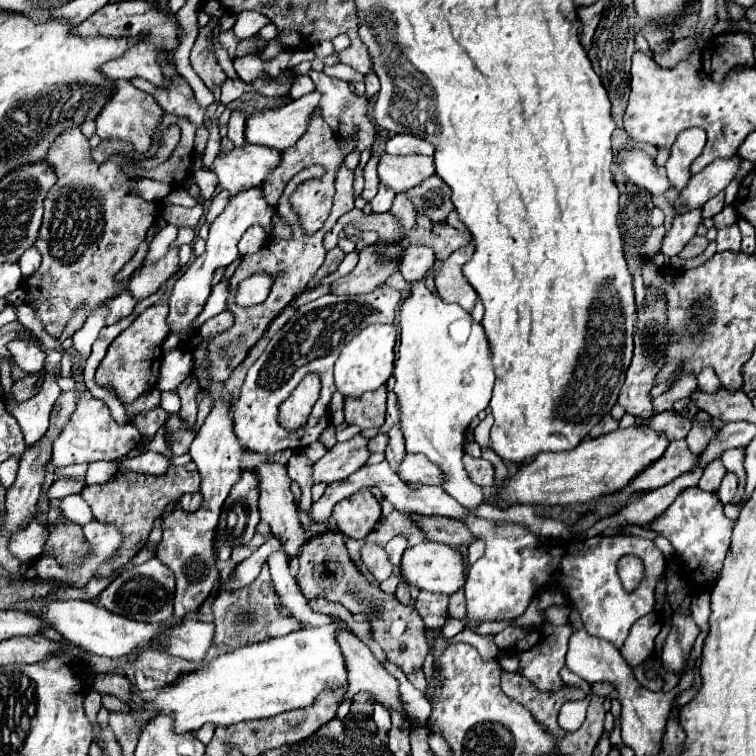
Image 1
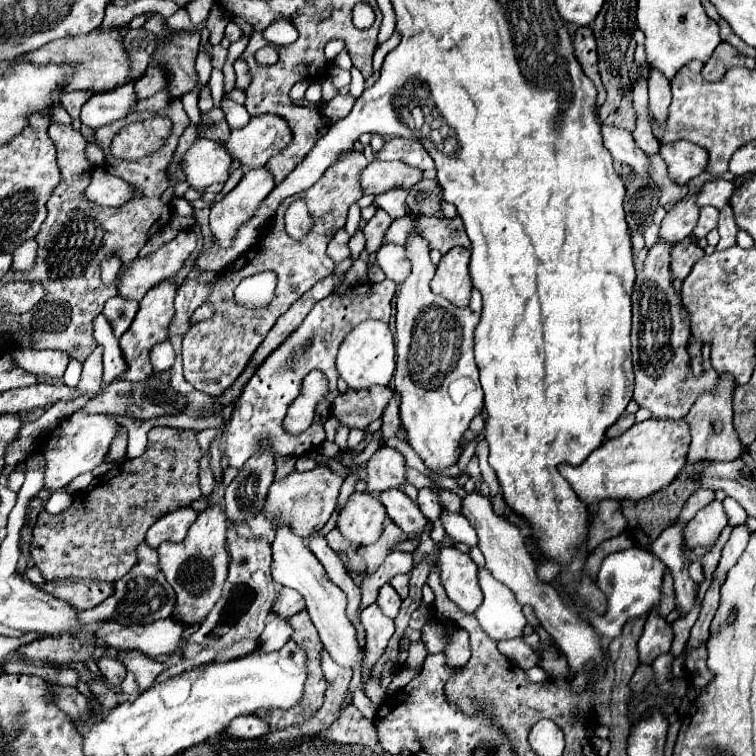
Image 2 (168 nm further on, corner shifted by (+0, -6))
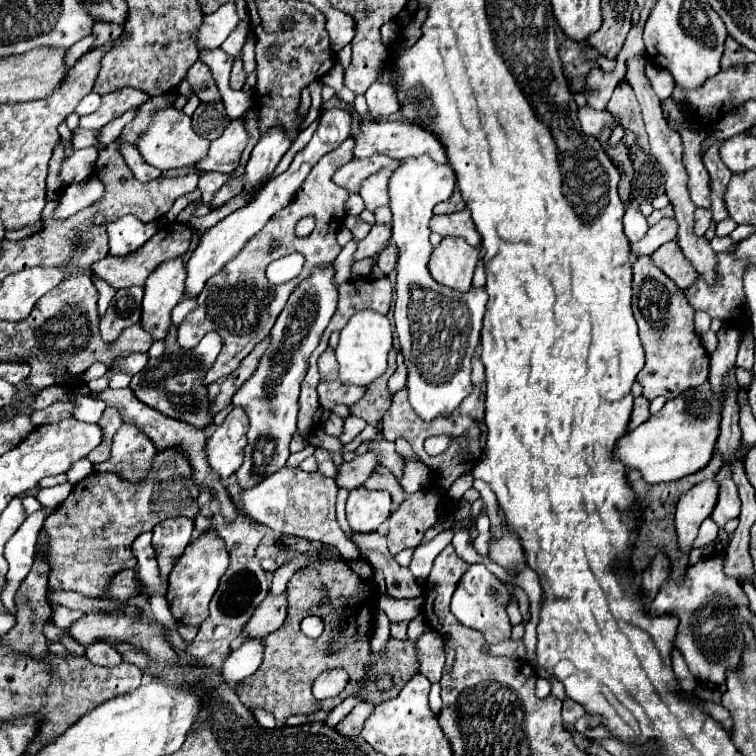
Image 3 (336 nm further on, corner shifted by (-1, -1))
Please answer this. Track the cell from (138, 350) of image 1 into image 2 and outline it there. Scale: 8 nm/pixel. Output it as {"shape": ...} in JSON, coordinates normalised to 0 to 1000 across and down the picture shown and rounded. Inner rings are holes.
{"shape":[[[231,366],[218,369],[218,372],[208,374],[202,382],[197,382],[197,388],[187,396],[187,406],[184,406],[184,411],[179,417],[179,425],[173,427],[171,438],[157,448],[165,478],[171,480],[171,491],[165,493],[168,504],[192,504],[202,493],[202,485],[200,485],[200,478],[197,478],[197,464],[202,462],[202,456],[221,448],[224,425],[226,425],[226,419],[231,414],[231,406],[229,406],[231,388],[234,388]]]}

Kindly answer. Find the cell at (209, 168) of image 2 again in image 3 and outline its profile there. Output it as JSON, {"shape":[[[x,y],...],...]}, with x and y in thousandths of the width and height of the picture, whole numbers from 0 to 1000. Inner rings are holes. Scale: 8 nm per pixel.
{"shape":[[[222,140],[217,146],[209,146],[201,153],[201,164],[196,175],[183,185],[183,201],[188,209],[212,225],[225,225],[225,222],[243,222],[243,220],[259,220],[267,209],[272,209],[272,196],[278,196],[278,185],[262,180],[251,159],[243,148],[233,146],[230,140]]]}

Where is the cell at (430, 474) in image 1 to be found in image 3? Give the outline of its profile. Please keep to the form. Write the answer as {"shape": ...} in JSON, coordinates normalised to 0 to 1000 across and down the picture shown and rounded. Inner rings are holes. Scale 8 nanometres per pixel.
{"shape":[[[484,598],[471,603],[466,611],[455,611],[450,616],[450,624],[444,630],[444,638],[450,646],[476,646],[481,643],[484,632],[489,632],[489,627],[495,624],[495,619],[503,616],[500,601],[497,598]]]}

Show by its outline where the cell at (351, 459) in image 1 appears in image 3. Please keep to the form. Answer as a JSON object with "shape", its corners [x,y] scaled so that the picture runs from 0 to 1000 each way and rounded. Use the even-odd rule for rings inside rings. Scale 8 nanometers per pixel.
{"shape":[[[376,616],[365,627],[347,635],[341,643],[323,648],[317,653],[320,677],[328,680],[333,688],[360,698],[368,706],[389,706],[405,714],[434,717],[444,722],[455,741],[474,741],[476,730],[468,717],[450,701],[444,688],[444,653],[447,643],[442,632],[431,632],[423,624],[402,624],[399,619],[381,619]]]}

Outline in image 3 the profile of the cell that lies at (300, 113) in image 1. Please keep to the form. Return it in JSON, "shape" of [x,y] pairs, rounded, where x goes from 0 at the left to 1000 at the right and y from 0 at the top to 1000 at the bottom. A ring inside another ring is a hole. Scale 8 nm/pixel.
{"shape":[[[312,156],[299,167],[296,177],[278,190],[275,206],[262,214],[262,225],[267,228],[294,228],[304,230],[315,222],[315,209],[328,190],[328,172],[323,167],[323,156]]]}

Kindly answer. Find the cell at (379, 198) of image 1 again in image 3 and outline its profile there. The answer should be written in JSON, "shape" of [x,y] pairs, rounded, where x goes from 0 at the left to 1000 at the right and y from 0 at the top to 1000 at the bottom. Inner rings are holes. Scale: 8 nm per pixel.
{"shape":[[[495,296],[489,310],[474,320],[474,331],[468,336],[468,344],[497,339],[505,328],[511,328],[513,317],[516,317],[516,296]]]}

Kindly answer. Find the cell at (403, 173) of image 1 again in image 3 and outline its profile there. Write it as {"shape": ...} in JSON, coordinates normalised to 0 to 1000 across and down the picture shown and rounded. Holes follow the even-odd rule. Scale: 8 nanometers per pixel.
{"shape":[[[489,206],[489,209],[468,209],[466,214],[455,217],[452,222],[447,222],[447,228],[442,230],[442,241],[452,249],[460,249],[463,254],[474,254],[474,246],[479,246],[479,241],[500,228],[513,222],[516,228],[521,228],[529,220],[529,212],[521,212],[516,206]]]}

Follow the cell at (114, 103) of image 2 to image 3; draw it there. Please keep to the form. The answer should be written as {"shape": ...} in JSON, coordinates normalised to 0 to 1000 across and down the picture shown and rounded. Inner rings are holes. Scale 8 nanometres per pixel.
{"shape":[[[119,122],[106,138],[103,138],[103,143],[101,143],[101,148],[106,151],[106,153],[114,153],[114,151],[122,151],[124,146],[130,146],[130,140],[135,138],[135,127],[130,127],[127,122]]]}

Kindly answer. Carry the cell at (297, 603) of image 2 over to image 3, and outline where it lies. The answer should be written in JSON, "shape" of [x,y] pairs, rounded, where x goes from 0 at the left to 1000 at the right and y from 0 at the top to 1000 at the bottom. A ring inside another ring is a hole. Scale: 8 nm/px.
{"shape":[[[378,786],[354,788],[333,812],[328,825],[323,828],[325,841],[341,841],[349,844],[352,839],[368,833],[373,823],[378,820]]]}

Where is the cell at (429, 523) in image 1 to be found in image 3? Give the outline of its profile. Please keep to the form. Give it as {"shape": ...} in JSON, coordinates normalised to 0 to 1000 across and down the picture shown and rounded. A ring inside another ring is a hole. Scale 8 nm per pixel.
{"shape":[[[500,616],[497,624],[484,635],[481,643],[489,646],[489,648],[511,648],[511,651],[516,651],[519,664],[521,664],[524,669],[529,669],[529,667],[537,661],[537,653],[534,653],[529,638],[526,638],[526,635],[516,627],[516,622],[511,622],[508,616]]]}

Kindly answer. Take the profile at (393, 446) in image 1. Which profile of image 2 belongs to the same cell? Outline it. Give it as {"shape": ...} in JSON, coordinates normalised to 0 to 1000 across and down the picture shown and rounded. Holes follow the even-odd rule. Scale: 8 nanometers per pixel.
{"shape":[[[525,517],[520,520],[517,530],[512,533],[504,557],[507,557],[507,562],[504,562],[504,570],[507,570],[504,589],[509,589],[509,583],[512,583],[515,578],[522,578],[522,573],[525,573],[528,565],[530,565],[530,554],[528,554],[528,522],[525,522]]]}

